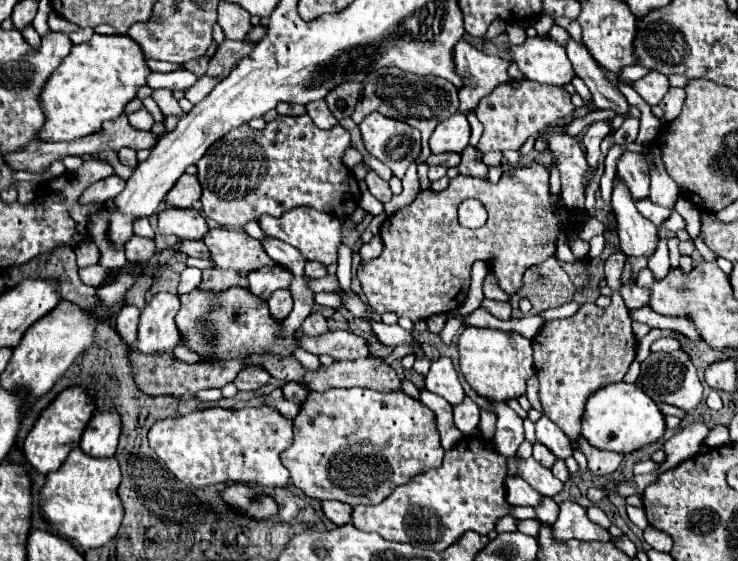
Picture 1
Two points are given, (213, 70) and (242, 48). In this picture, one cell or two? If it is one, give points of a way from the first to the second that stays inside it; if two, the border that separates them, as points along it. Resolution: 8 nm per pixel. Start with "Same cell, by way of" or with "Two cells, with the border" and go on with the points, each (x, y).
Same cell, by way of (227, 60)

